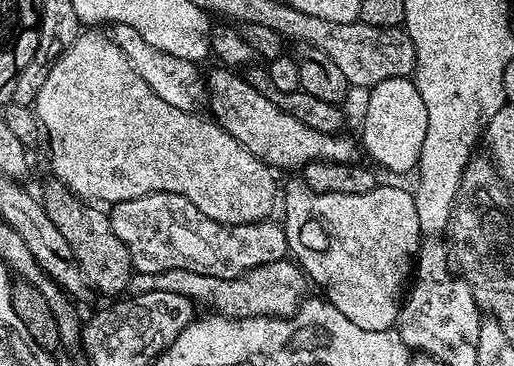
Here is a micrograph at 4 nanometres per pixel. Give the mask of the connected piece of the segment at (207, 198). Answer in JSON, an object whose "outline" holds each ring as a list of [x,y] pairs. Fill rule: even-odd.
{"outline":[[[83,30],[79,34],[78,40],[59,59],[55,59],[50,64],[48,77],[44,77],[44,85],[40,85],[40,93],[32,104],[34,114],[37,115],[45,134],[47,131],[54,138],[54,171],[58,174],[55,176],[65,183],[79,199],[97,201],[102,205],[113,205],[120,201],[128,201],[132,197],[144,197],[154,193],[176,193],[180,197],[188,197],[188,201],[192,201],[192,205],[196,205],[196,209],[200,209],[200,213],[204,213],[204,217],[212,217],[212,221],[240,225],[241,223],[260,223],[269,220],[271,218],[270,210],[274,207],[275,172],[261,159],[257,159],[251,151],[244,149],[244,145],[240,145],[236,141],[236,137],[232,137],[217,123],[209,118],[206,120],[201,119],[198,115],[193,115],[190,112],[193,110],[186,107],[168,105],[168,101],[156,97],[156,93],[152,93],[152,89],[148,89],[144,77],[140,77],[140,73],[136,73],[136,69],[132,69],[128,57],[124,57],[124,53],[114,43],[113,38],[109,34],[101,35],[98,31],[101,30]]]}

